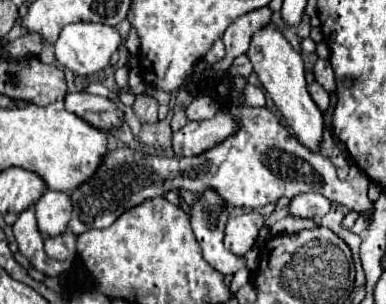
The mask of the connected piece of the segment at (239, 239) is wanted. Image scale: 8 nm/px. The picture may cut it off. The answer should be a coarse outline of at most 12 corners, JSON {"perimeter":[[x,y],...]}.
{"perimeter":[[257,211],[231,217],[225,247],[245,255],[259,235],[263,215]]}

